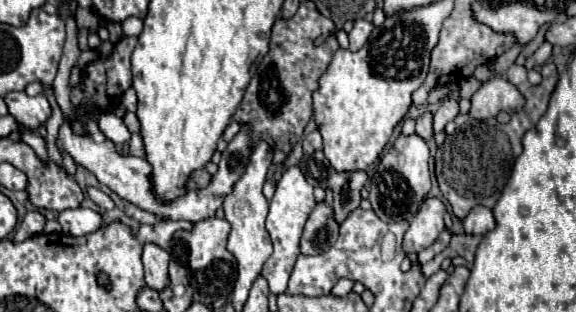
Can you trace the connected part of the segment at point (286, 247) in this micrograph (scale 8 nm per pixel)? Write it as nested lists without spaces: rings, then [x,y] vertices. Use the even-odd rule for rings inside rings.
[[[299,167],[285,169],[279,183],[277,183],[273,199],[269,201],[267,231],[269,231],[271,241],[273,241],[273,255],[265,261],[263,273],[261,273],[269,283],[269,291],[275,293],[275,295],[285,293],[285,289],[287,289],[289,275],[291,275],[295,259],[299,255],[299,239],[301,239],[301,233],[303,233],[303,225],[305,225],[309,213],[313,211],[313,207],[315,207],[313,187],[307,183],[301,169]]]

